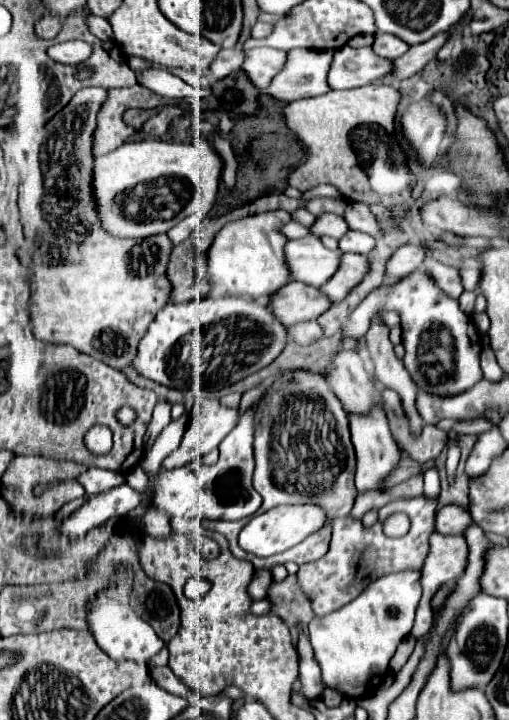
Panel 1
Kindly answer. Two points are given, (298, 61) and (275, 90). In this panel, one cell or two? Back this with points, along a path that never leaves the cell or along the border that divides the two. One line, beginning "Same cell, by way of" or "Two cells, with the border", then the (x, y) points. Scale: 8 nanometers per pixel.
Same cell, by way of (286, 75)

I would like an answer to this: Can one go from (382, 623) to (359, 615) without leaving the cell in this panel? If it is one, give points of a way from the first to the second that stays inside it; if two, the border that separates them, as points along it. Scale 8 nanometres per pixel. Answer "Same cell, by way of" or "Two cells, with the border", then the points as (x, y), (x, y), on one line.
Same cell, by way of (373, 631)

